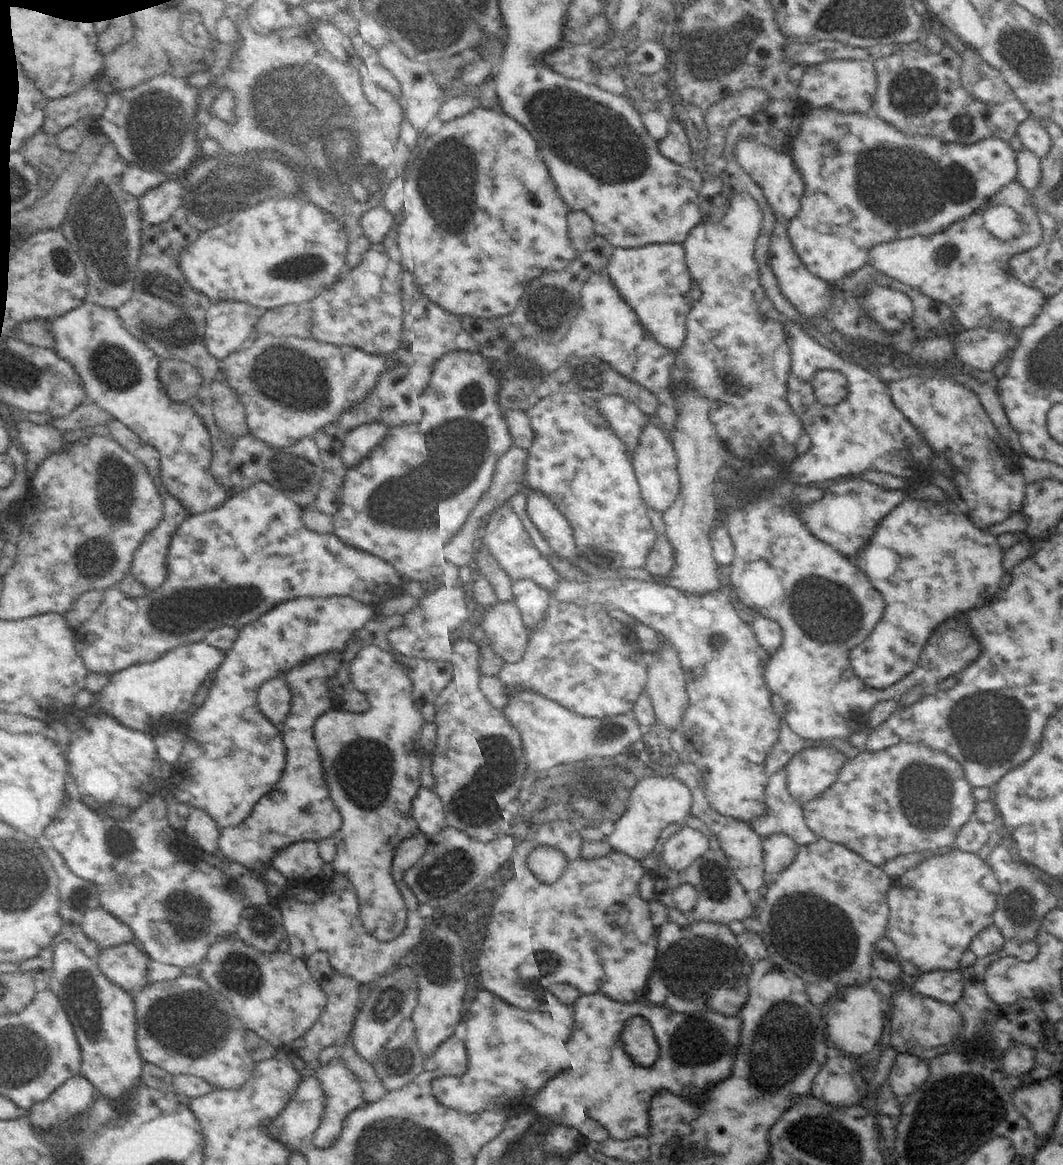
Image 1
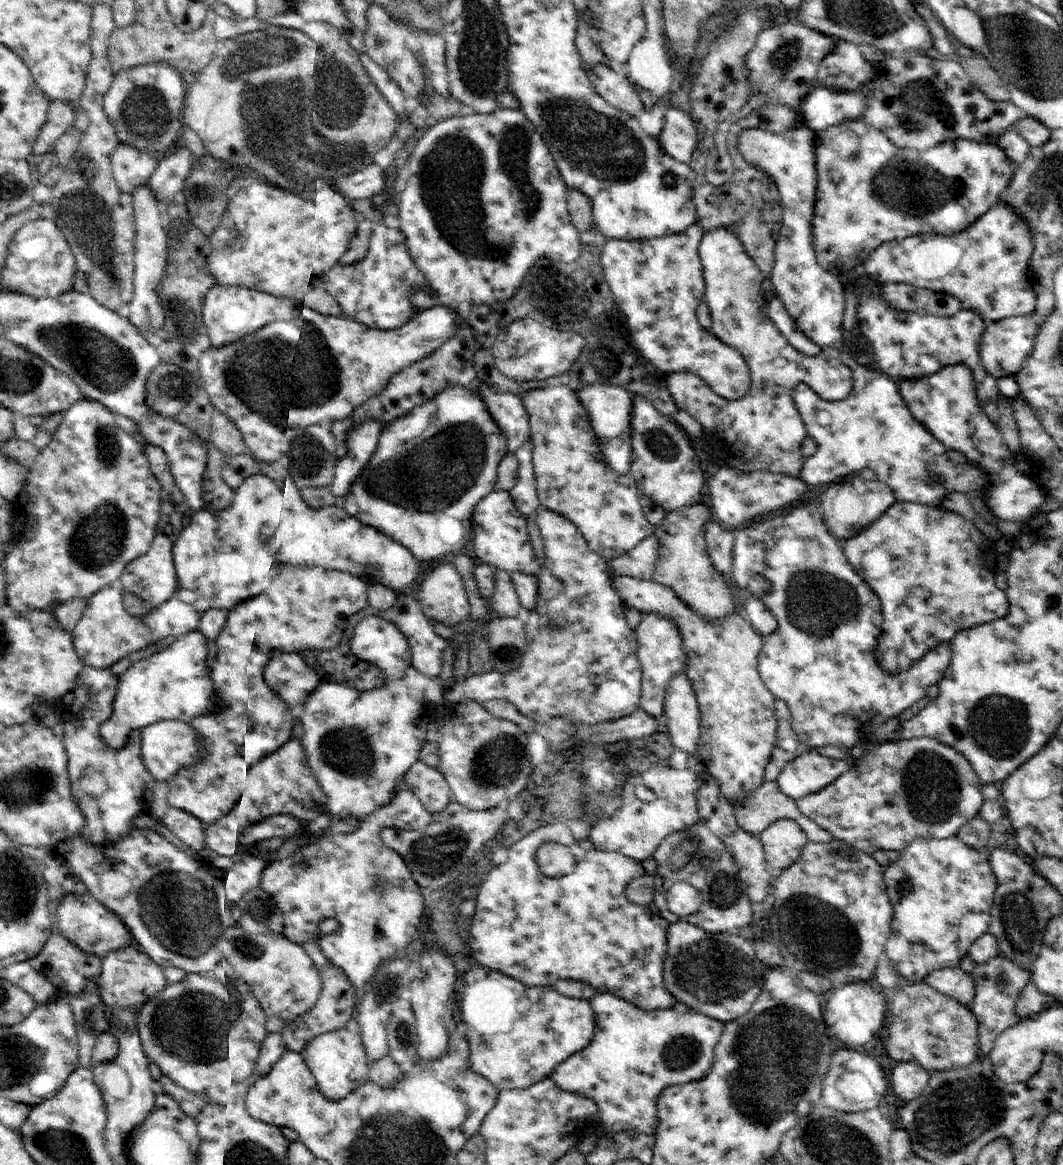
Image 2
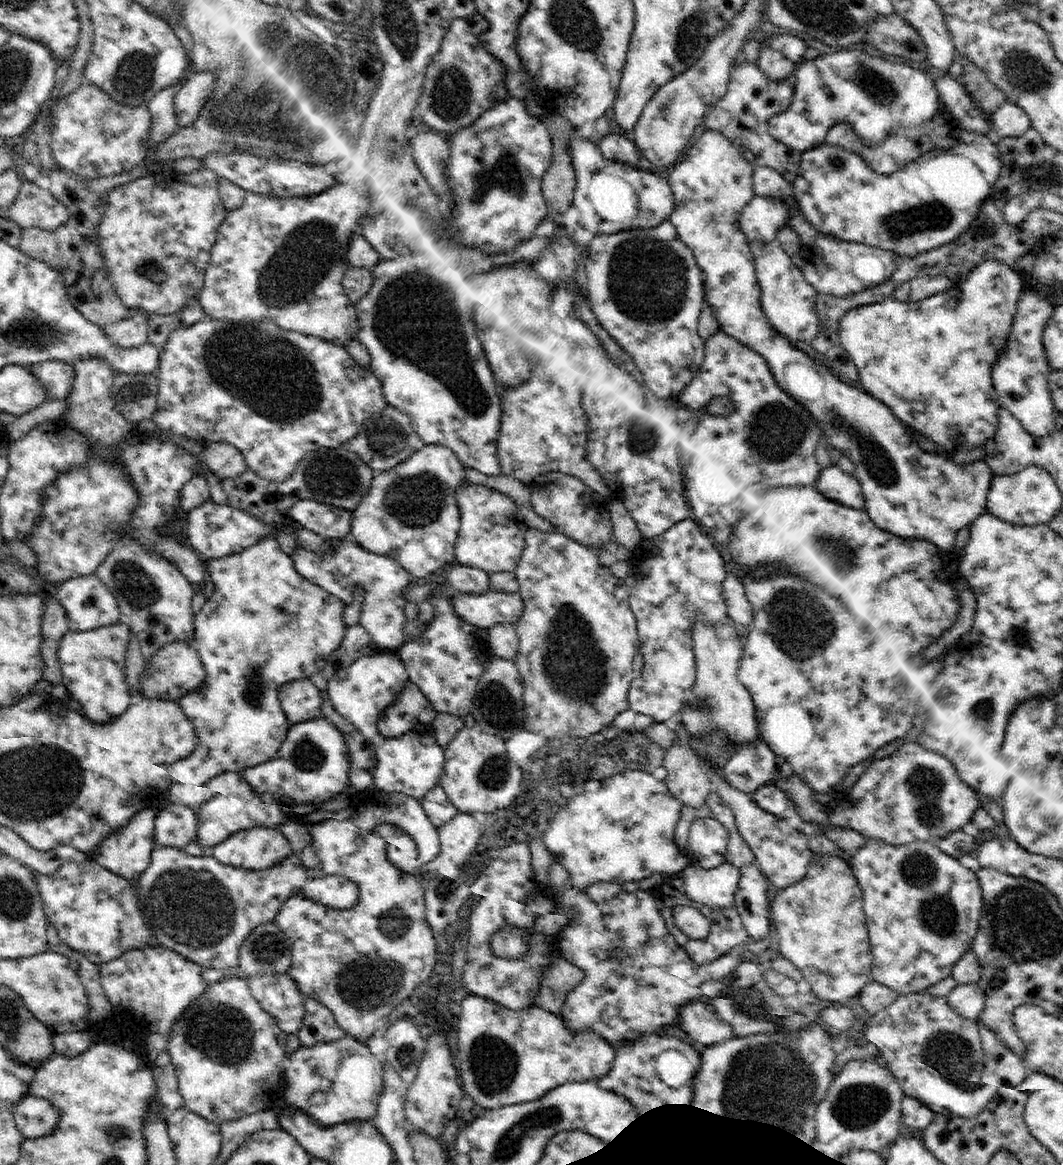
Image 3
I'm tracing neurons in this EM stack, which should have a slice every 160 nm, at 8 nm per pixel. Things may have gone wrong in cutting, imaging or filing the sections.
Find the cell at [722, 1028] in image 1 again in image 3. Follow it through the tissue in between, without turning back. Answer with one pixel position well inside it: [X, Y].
[656, 1072]

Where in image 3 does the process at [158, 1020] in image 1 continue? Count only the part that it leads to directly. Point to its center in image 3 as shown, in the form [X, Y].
[230, 1057]

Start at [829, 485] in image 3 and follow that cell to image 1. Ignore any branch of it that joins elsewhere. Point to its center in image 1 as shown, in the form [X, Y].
[848, 516]

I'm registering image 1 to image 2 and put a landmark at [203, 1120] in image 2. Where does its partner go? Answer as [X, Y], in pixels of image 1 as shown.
[206, 1120]

